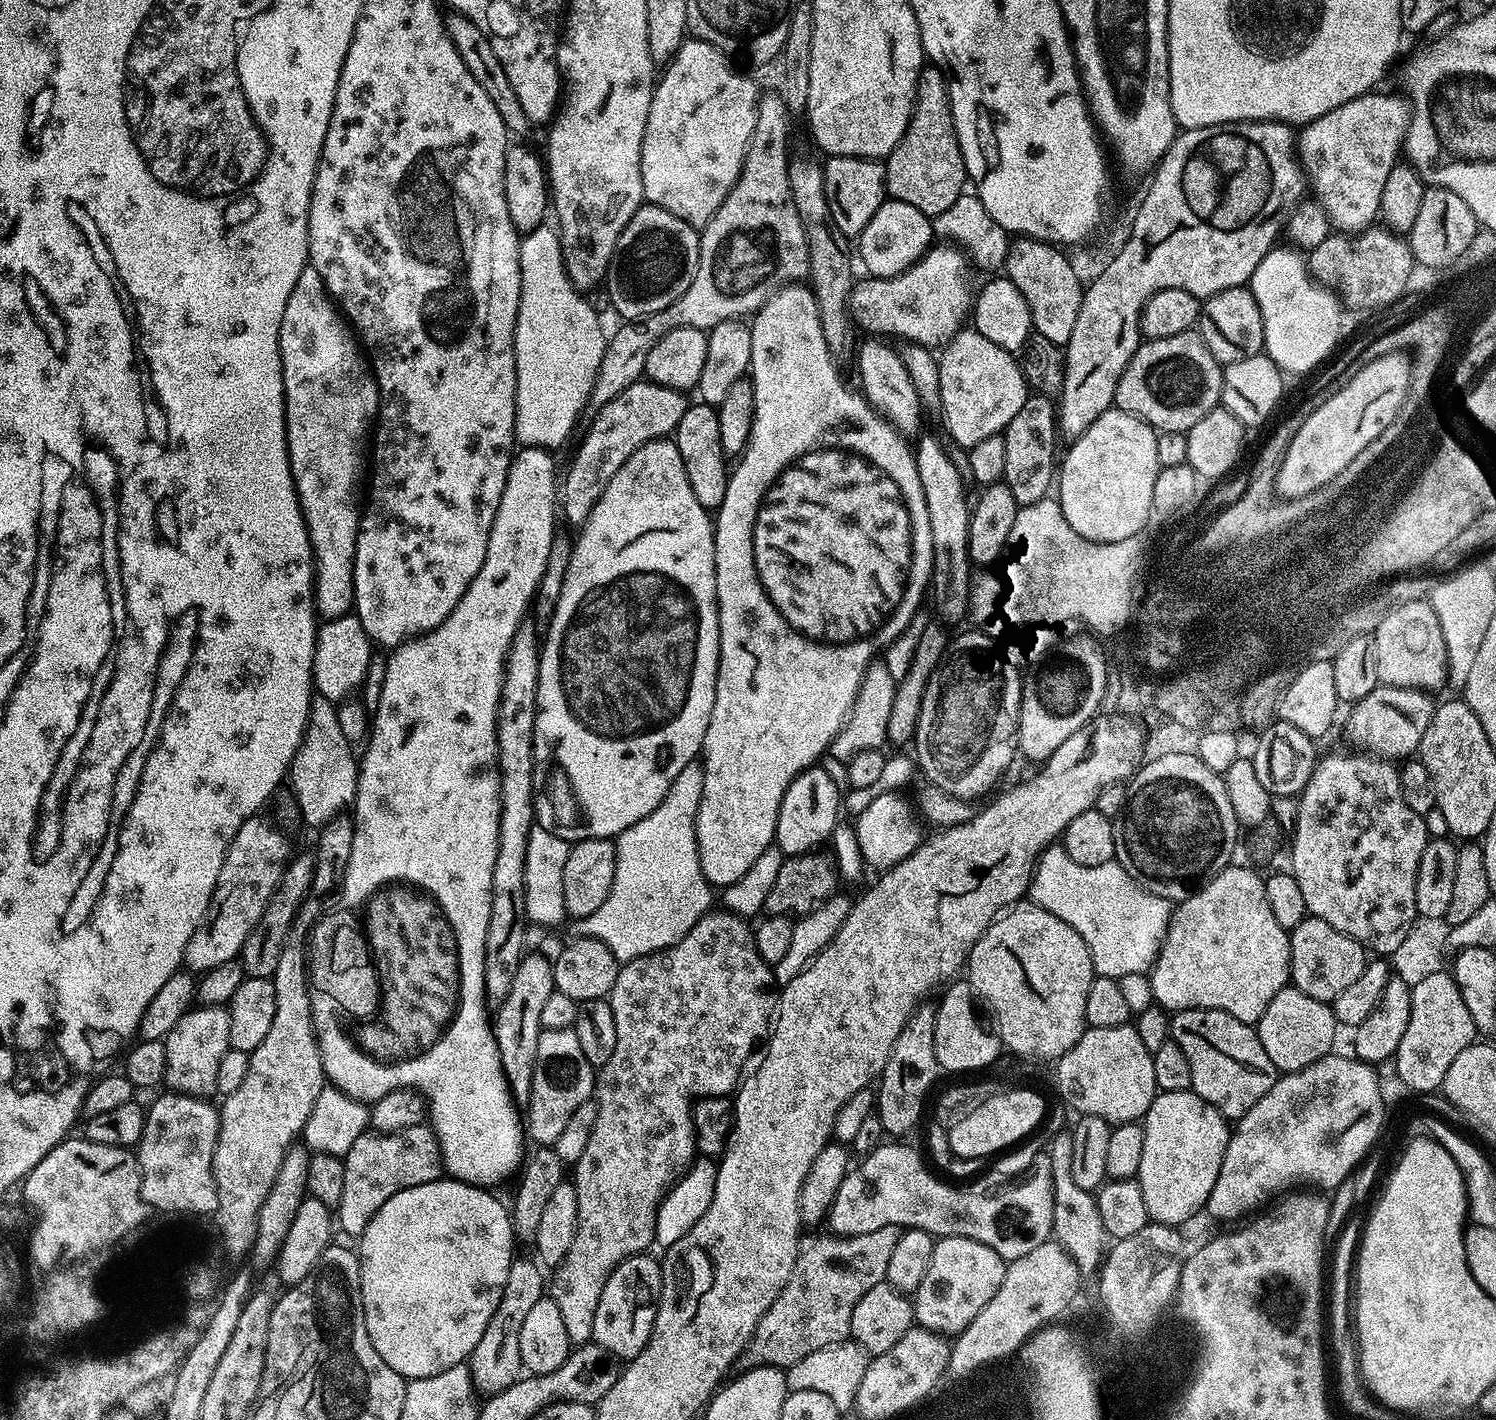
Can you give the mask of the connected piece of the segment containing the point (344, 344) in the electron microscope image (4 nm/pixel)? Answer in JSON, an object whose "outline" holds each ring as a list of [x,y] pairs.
{"outline":[[[311,266],[298,274],[298,282],[294,282],[294,290],[290,290],[286,310],[282,310],[280,357],[288,457],[312,543],[316,611],[324,620],[336,619],[348,614],[352,608],[352,562],[362,511],[361,505],[356,505],[356,487],[360,484],[360,471],[366,468],[366,445],[378,416],[378,389],[376,377],[362,355],[353,329],[328,295],[322,276]]]}

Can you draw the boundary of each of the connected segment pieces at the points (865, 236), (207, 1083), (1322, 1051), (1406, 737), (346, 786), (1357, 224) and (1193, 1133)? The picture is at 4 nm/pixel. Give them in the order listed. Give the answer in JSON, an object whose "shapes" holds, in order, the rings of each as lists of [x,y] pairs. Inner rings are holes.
{"shapes":[[[[891,198],[885,199],[884,204],[878,206],[874,218],[870,218],[870,222],[866,222],[866,230],[862,230],[859,234],[859,263],[861,260],[861,262],[868,267],[867,275],[872,278],[898,275],[900,272],[903,272],[905,268],[909,268],[911,264],[915,264],[916,261],[928,251],[930,245],[933,243],[932,224],[933,221],[929,219],[929,217],[924,216],[922,210],[914,210],[914,206],[910,206],[906,202],[898,202]]],[[[193,1006],[164,1037],[166,1046],[166,1074],[164,1084],[173,1092],[208,1098],[216,1092],[218,1062],[229,1050],[230,1018],[224,1006]]],[[[1295,986],[1278,990],[1270,1006],[1266,1006],[1266,1014],[1262,1014],[1254,1027],[1262,1042],[1262,1050],[1270,1054],[1270,1062],[1274,1062],[1280,1074],[1297,1072],[1329,1055],[1335,1049],[1332,1047],[1336,1044],[1338,1031],[1331,1003],[1310,998],[1310,994],[1302,994],[1302,990]]],[[[1380,684],[1366,698],[1351,705],[1348,716],[1348,734],[1361,749],[1381,758],[1408,758],[1419,749],[1422,734],[1430,726],[1434,700],[1427,691],[1419,688],[1399,688]]],[[[315,695],[307,718],[307,729],[288,775],[288,784],[292,786],[300,814],[308,825],[323,827],[355,803],[359,763],[353,752],[353,745],[339,725],[337,705],[326,697]]],[[[1373,90],[1365,96],[1354,98],[1330,110],[1330,114],[1322,114],[1322,118],[1311,120],[1298,132],[1298,155],[1311,187],[1312,184],[1316,187],[1315,199],[1328,211],[1328,219],[1344,234],[1363,232],[1375,221],[1372,219],[1380,216],[1382,189],[1386,187],[1386,177],[1401,159],[1408,123],[1412,121],[1412,109],[1403,95],[1391,96],[1388,92],[1380,91]]],[[[1189,1090],[1186,1092],[1160,1092],[1154,1098],[1154,1102],[1150,1106],[1150,1110],[1145,1114],[1142,1121],[1144,1125],[1144,1137],[1146,1142],[1142,1146],[1142,1166],[1140,1167],[1140,1189],[1142,1190],[1142,1198],[1146,1201],[1146,1210],[1148,1211],[1149,1221],[1157,1224],[1170,1224],[1173,1226],[1183,1225],[1183,1220],[1188,1220],[1196,1211],[1203,1209],[1210,1198],[1210,1190],[1214,1190],[1214,1182],[1218,1178],[1218,1170],[1222,1170],[1222,1158],[1226,1154],[1226,1146],[1228,1145],[1228,1137],[1230,1135],[1229,1121],[1214,1106],[1210,1106],[1197,1096],[1195,1092]]]]}

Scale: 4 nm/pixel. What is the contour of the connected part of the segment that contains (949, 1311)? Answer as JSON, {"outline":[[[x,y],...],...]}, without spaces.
{"outline":[[[942,1236],[936,1240],[934,1254],[930,1258],[930,1267],[926,1270],[926,1278],[916,1287],[914,1293],[914,1320],[919,1327],[929,1328],[932,1332],[941,1334],[959,1334],[964,1331],[970,1322],[998,1294],[998,1286],[1002,1286],[1006,1262],[990,1246],[982,1242],[974,1242],[965,1236]]]}

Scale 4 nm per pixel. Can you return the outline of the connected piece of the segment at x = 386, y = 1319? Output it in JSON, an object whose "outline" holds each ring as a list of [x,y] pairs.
{"outline":[[[441,1178],[414,1186],[410,1190],[402,1190],[394,1194],[386,1202],[382,1202],[382,1210],[370,1218],[370,1226],[358,1238],[358,1255],[360,1258],[360,1293],[362,1294],[362,1310],[366,1330],[370,1334],[370,1342],[374,1342],[374,1350],[378,1350],[378,1358],[390,1366],[390,1370],[398,1370],[405,1380],[417,1380],[418,1378],[430,1378],[434,1374],[442,1374],[442,1370],[450,1370],[454,1366],[465,1363],[471,1356],[474,1346],[482,1338],[490,1318],[494,1318],[494,1310],[498,1310],[498,1302],[502,1298],[502,1290],[506,1286],[506,1274],[510,1274],[510,1266],[514,1259],[512,1252],[512,1240],[514,1241],[514,1229],[512,1217],[506,1204],[495,1200],[489,1189],[484,1186],[467,1184],[461,1180]]]}

